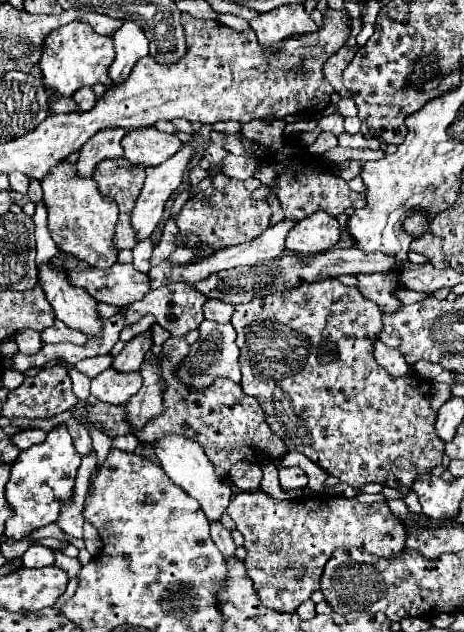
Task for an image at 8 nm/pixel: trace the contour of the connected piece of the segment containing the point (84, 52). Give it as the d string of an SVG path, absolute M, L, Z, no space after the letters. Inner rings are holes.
M71 22L59 30L53 30L45 40L45 50L41 58L43 84L51 90L49 102L55 98L71 98L79 88L93 86L97 82L113 86L107 68L113 62L113 40L109 36L99 36L89 24Z

